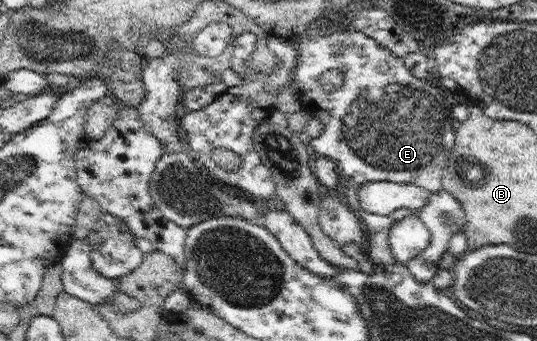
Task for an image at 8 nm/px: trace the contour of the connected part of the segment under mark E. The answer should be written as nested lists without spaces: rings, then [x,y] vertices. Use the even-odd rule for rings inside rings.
[[[347,25],[336,26],[333,31],[318,34],[304,35],[298,38],[297,64],[293,71],[293,79],[297,85],[299,100],[303,109],[312,117],[324,123],[324,129],[320,135],[311,139],[311,146],[320,156],[326,156],[330,161],[337,164],[338,175],[341,177],[341,194],[352,212],[361,217],[366,231],[366,259],[373,265],[394,266],[397,259],[394,257],[388,237],[390,227],[403,217],[410,214],[405,209],[400,209],[390,215],[376,215],[367,213],[358,203],[358,190],[364,183],[374,181],[390,181],[394,183],[414,183],[420,188],[428,190],[430,199],[428,203],[418,209],[416,213],[431,236],[431,244],[416,259],[408,260],[406,265],[418,283],[433,281],[434,275],[439,270],[440,258],[449,249],[450,238],[454,234],[465,232],[466,214],[464,209],[454,197],[443,189],[441,178],[446,173],[450,154],[455,144],[456,122],[453,119],[453,110],[450,101],[442,99],[444,95],[438,91],[442,89],[433,87],[432,84],[423,79],[418,79],[404,65],[404,62],[393,55],[393,53],[378,43],[375,39],[368,37],[365,33],[353,29]],[[330,69],[338,69],[342,73],[342,87],[336,91],[322,91],[322,75]]]

